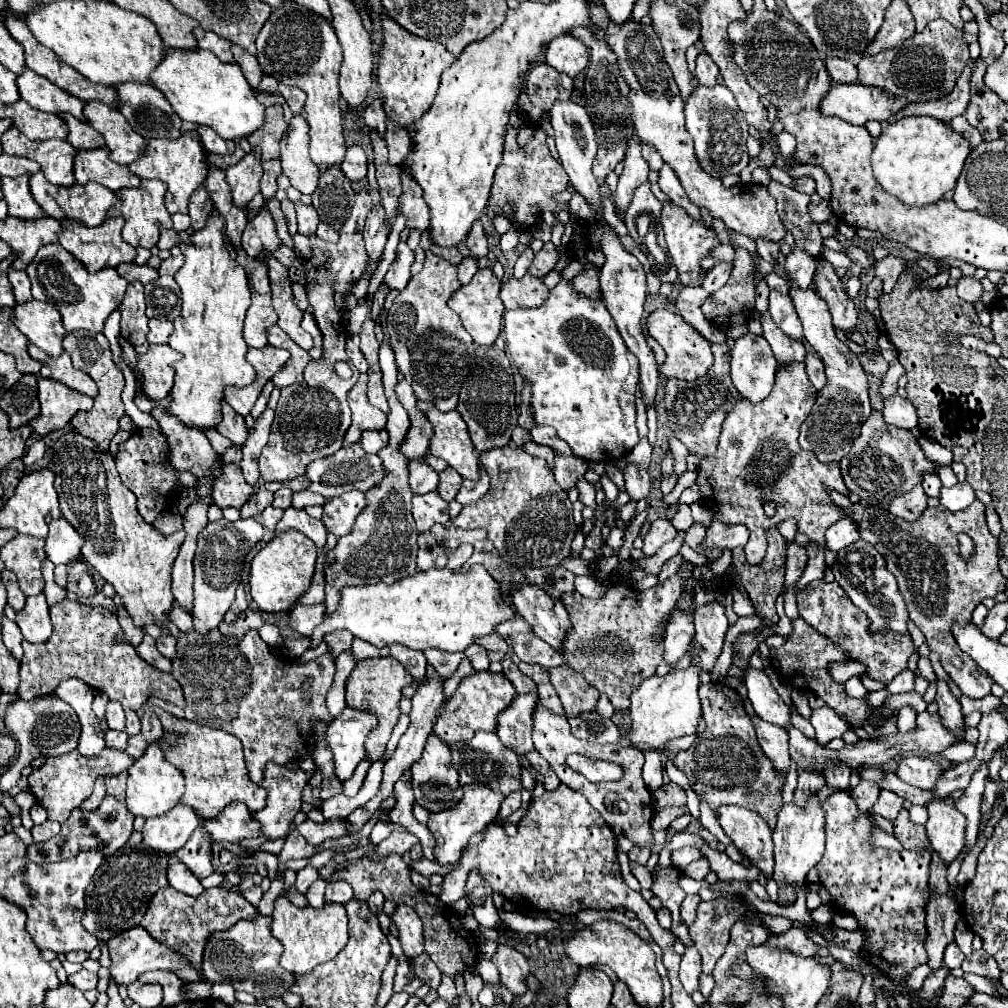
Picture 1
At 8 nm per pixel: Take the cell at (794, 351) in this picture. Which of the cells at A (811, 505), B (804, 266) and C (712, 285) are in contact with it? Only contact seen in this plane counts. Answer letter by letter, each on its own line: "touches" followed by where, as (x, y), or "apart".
A: touches (792, 362)
B: apart
C: apart

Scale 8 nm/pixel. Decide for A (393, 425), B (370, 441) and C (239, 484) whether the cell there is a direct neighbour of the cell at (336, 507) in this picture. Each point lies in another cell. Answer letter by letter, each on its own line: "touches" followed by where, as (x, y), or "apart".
A: touches (356, 516)
B: apart
C: apart

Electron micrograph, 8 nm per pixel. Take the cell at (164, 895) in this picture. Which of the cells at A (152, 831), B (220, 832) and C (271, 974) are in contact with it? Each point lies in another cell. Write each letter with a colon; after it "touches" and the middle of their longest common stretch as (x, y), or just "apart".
A: apart
B: apart
C: touches (219, 931)

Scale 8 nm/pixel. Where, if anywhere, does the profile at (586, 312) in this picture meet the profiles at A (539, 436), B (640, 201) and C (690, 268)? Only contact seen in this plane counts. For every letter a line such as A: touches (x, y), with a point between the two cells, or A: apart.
A: touches (557, 434)
B: apart
C: apart

